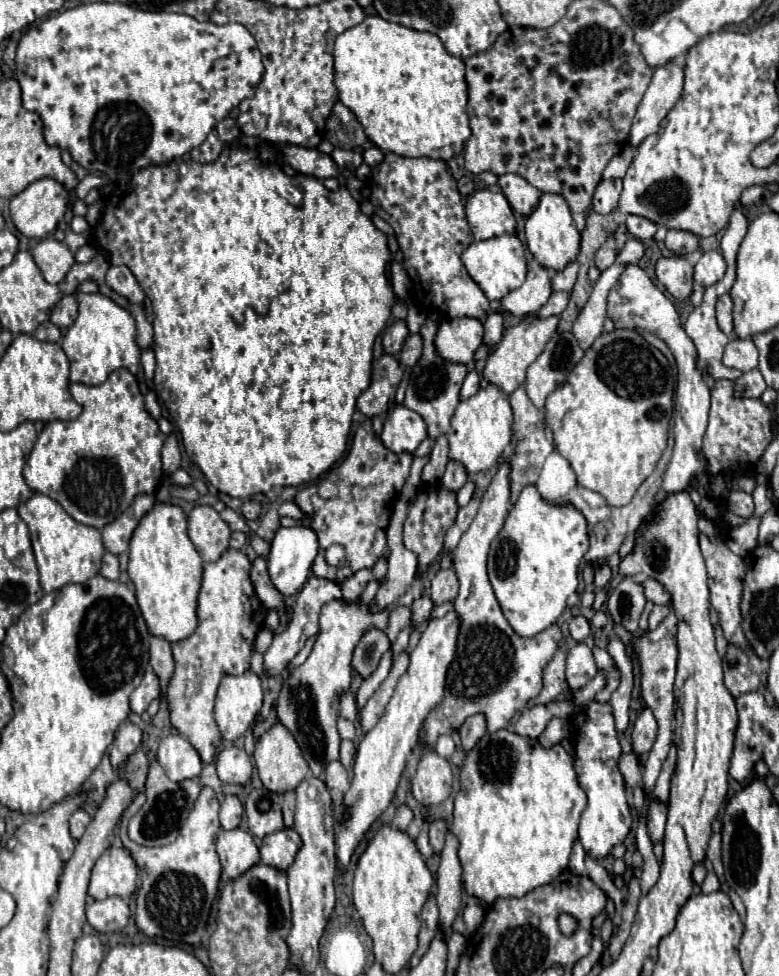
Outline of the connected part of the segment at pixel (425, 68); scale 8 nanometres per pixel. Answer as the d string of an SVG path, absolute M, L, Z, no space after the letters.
M368 16L362 24L348 28L336 38L334 66L334 84L338 88L340 102L356 114L370 142L374 142L382 152L410 158L426 156L448 162L464 150L464 142L472 134L466 114L468 84L464 78L464 60L450 56L436 34L392 24L380 16Z

